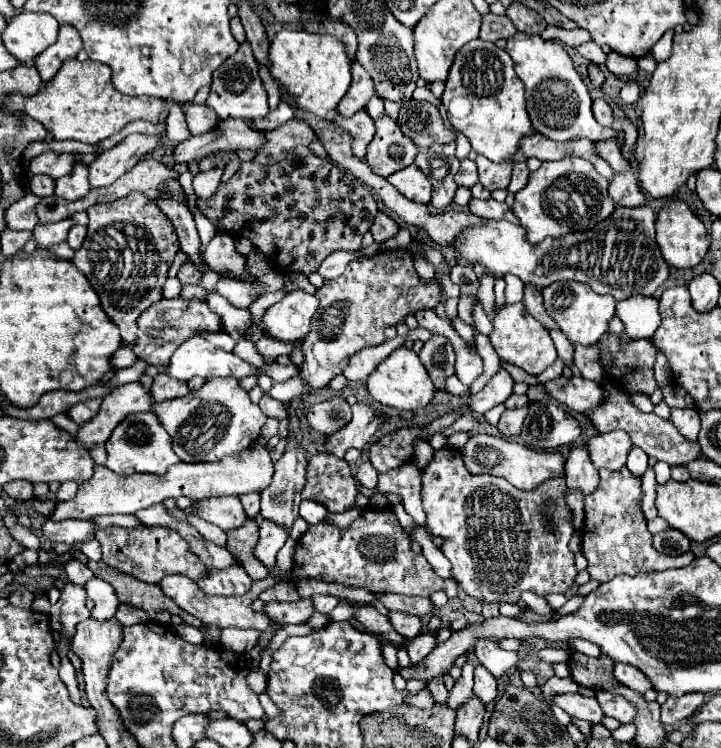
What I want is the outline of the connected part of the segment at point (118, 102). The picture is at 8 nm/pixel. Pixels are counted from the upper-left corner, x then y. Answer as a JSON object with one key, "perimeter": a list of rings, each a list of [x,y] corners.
{"perimeter":[[[76,58],[62,64],[58,74],[46,82],[34,96],[12,94],[6,102],[8,110],[28,114],[42,122],[46,130],[54,134],[56,140],[78,140],[86,144],[96,144],[104,138],[120,132],[128,122],[146,120],[160,124],[168,116],[168,100],[164,98],[136,98],[120,94],[112,84],[112,68],[100,62],[80,62]]]}

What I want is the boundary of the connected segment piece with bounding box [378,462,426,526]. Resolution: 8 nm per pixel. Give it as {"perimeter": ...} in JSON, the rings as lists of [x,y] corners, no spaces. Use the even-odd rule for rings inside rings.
{"perimeter":[[[406,462],[390,472],[378,474],[378,490],[398,494],[402,498],[402,504],[406,506],[406,512],[418,524],[426,526],[420,502],[420,470],[412,462]]]}

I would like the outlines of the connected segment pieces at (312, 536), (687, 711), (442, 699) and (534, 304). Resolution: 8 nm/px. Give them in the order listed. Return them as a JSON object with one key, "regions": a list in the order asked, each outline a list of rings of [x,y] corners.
{"regions":[[[[368,508],[348,528],[328,526],[318,522],[308,526],[306,534],[294,548],[292,578],[296,580],[324,580],[356,586],[370,592],[396,592],[404,596],[430,598],[436,590],[446,590],[450,598],[456,596],[456,582],[440,578],[424,556],[410,550],[410,534],[404,532],[400,522],[390,510]]],[[[692,692],[692,694],[684,694],[680,698],[668,695],[666,702],[662,704],[660,720],[664,720],[666,726],[674,726],[680,720],[692,718],[700,710],[702,704],[704,704],[704,694]]],[[[440,679],[432,680],[432,682],[430,683],[430,686],[428,686],[427,689],[430,692],[432,692],[432,696],[436,703],[446,704],[449,697],[449,692],[446,689],[446,687],[443,685],[442,681],[443,680],[440,680]]],[[[524,286],[524,306],[526,306],[526,310],[528,310],[544,328],[560,330],[560,328],[556,326],[556,322],[552,322],[552,318],[550,318],[548,312],[544,310],[542,294],[540,294],[540,290],[536,290],[536,286]]]]}

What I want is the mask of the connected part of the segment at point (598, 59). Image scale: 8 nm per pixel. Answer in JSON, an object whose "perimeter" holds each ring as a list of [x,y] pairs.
{"perimeter":[[[584,42],[584,44],[580,44],[580,46],[576,46],[576,50],[584,56],[584,58],[588,58],[590,62],[594,62],[594,64],[604,64],[604,52],[602,52],[602,48],[596,44],[596,42]]]}

